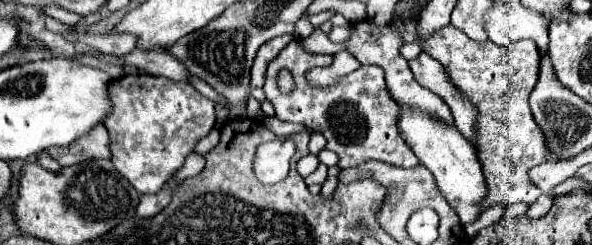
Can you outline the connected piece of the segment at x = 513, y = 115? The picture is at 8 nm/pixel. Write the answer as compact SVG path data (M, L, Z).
M396 19L391 24L397 30L404 42L419 42L421 50L431 58L439 60L449 76L449 82L477 108L475 122L475 148L477 158L483 164L483 176L487 184L487 208L491 206L509 206L515 202L533 204L541 190L529 182L527 172L547 160L547 146L543 140L543 132L533 120L529 108L529 94L535 88L539 74L539 50L533 40L519 40L509 44L507 48L487 42L473 42L447 24L435 30L427 40L419 36L417 20Z

